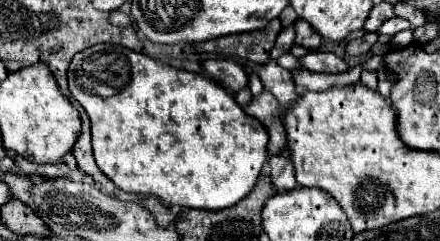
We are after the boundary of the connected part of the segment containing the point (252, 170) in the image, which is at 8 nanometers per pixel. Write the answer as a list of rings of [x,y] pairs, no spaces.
[[[101,43],[77,53],[69,65],[69,91],[91,119],[97,167],[123,191],[155,195],[167,205],[225,209],[241,201],[257,183],[269,159],[267,129],[249,117],[217,81],[203,73],[171,67],[121,45]]]

